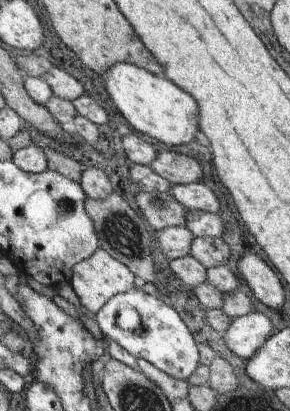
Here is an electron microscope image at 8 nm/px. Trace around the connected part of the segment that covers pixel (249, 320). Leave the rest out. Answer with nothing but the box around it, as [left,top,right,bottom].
[222,312,271,358]

